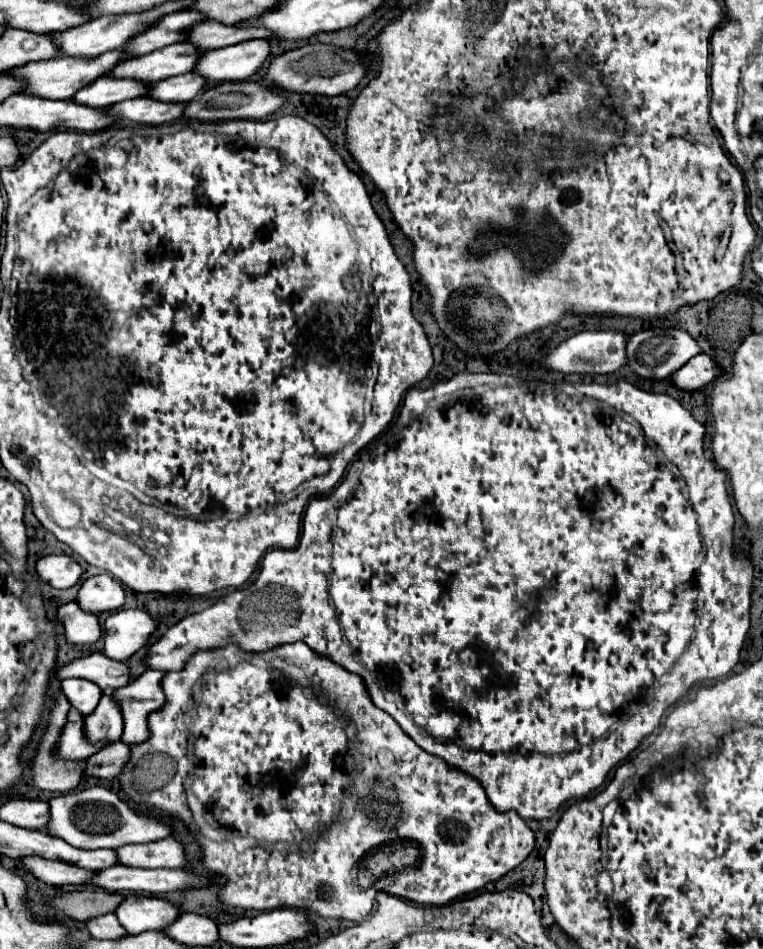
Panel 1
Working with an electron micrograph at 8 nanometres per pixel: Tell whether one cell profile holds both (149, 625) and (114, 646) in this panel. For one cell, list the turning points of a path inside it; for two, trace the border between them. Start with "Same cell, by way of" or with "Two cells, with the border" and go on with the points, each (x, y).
Same cell, by way of (130, 627)

